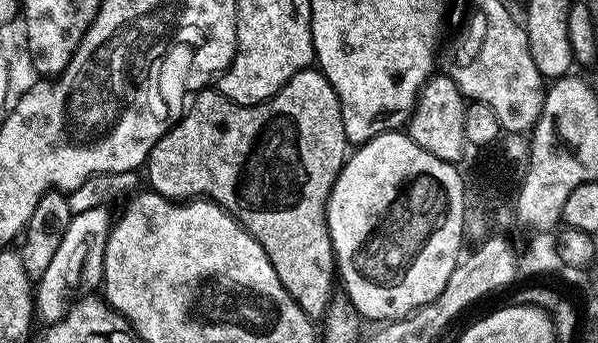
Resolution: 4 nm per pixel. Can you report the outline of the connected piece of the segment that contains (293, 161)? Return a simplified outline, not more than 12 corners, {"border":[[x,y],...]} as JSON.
{"border":[[318,69],[252,107],[218,89],[153,145],[150,190],[206,197],[312,321],[337,291],[349,154]]}

